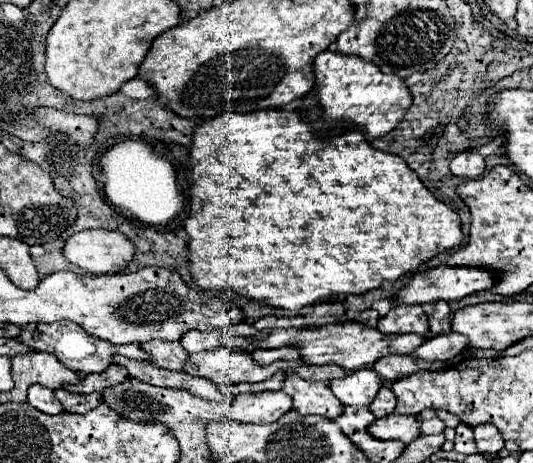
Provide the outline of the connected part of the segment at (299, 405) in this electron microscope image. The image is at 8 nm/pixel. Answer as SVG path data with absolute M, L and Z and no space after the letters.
M288 375L284 379L282 391L286 391L294 399L294 409L300 415L324 415L328 419L336 419L338 413L344 413L344 405L332 397L332 389L322 381L306 381L298 375Z

